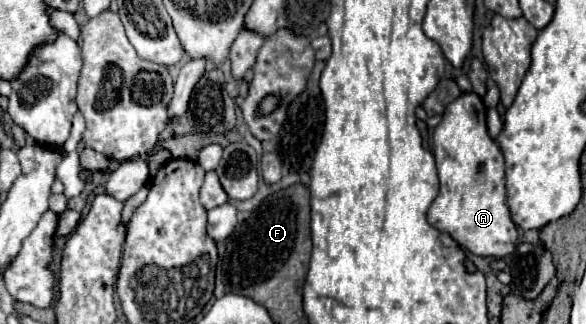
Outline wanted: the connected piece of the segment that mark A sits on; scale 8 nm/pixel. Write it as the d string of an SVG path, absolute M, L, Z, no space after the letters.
M475 92L461 94L447 104L443 120L433 132L433 154L441 190L427 212L427 222L453 236L463 250L503 258L515 250L519 232L507 206L503 152L487 132L485 110L483 100Z

